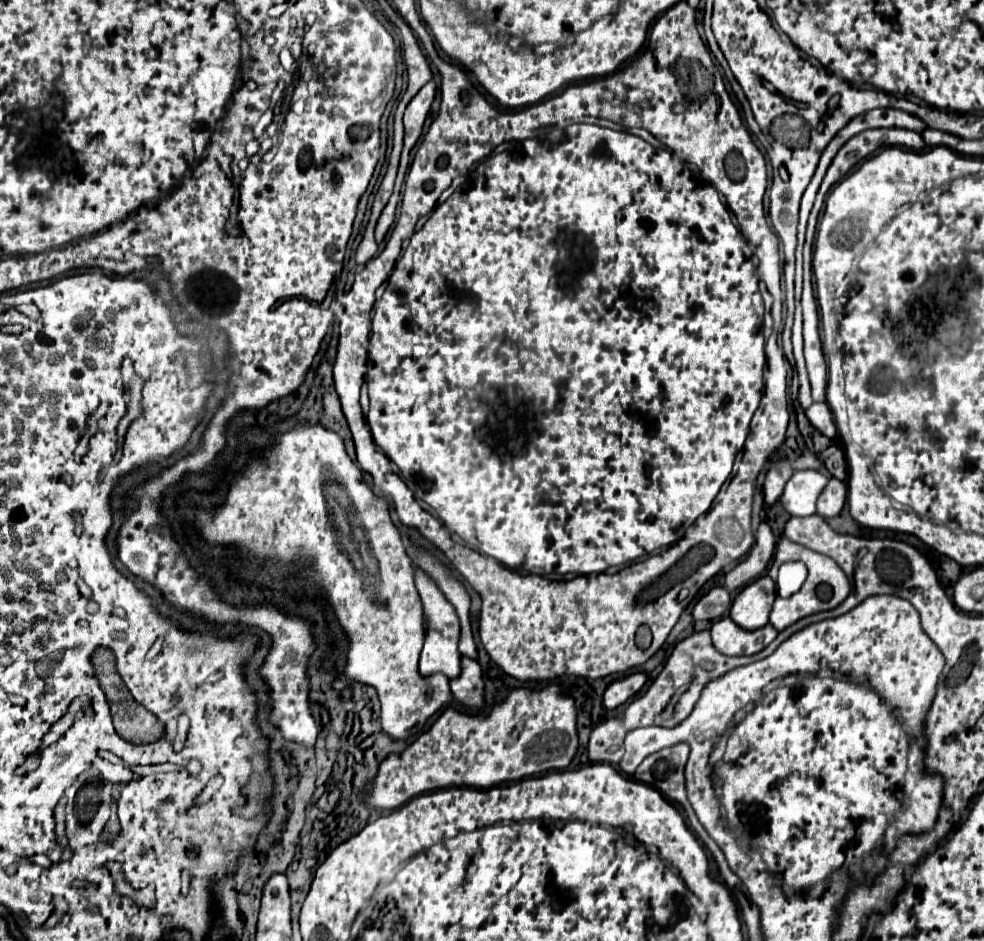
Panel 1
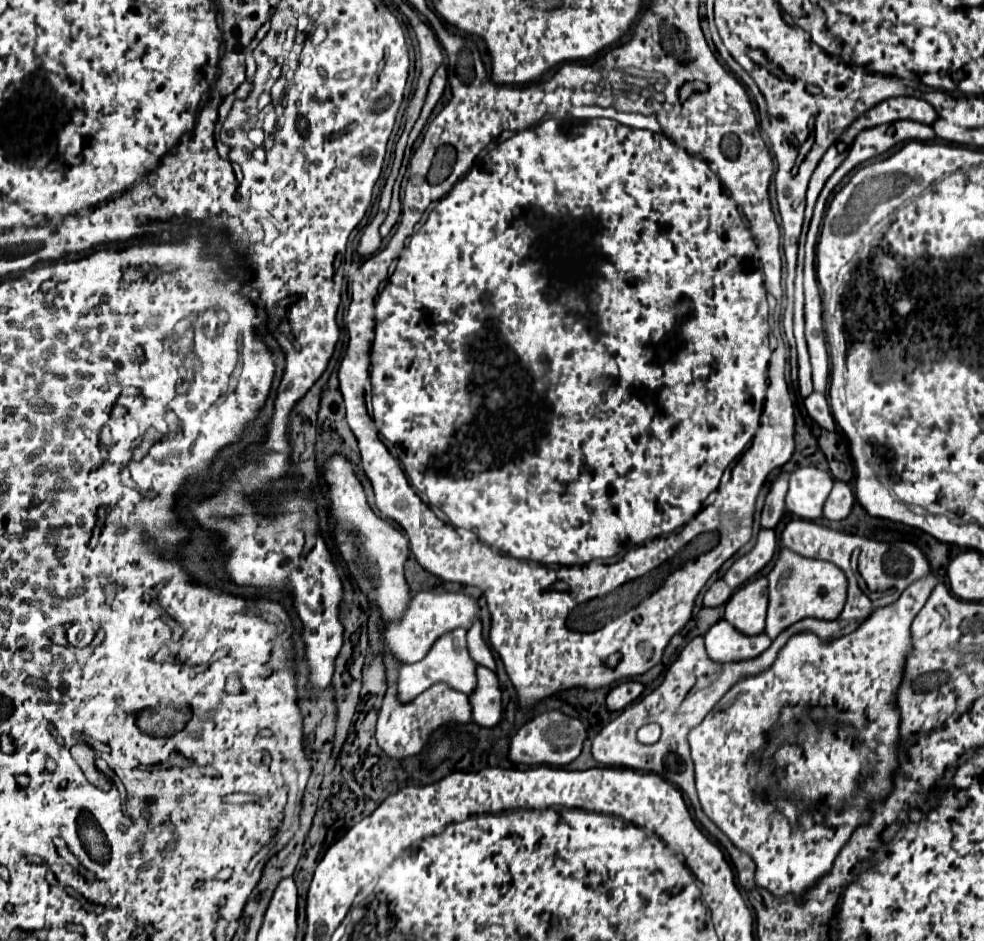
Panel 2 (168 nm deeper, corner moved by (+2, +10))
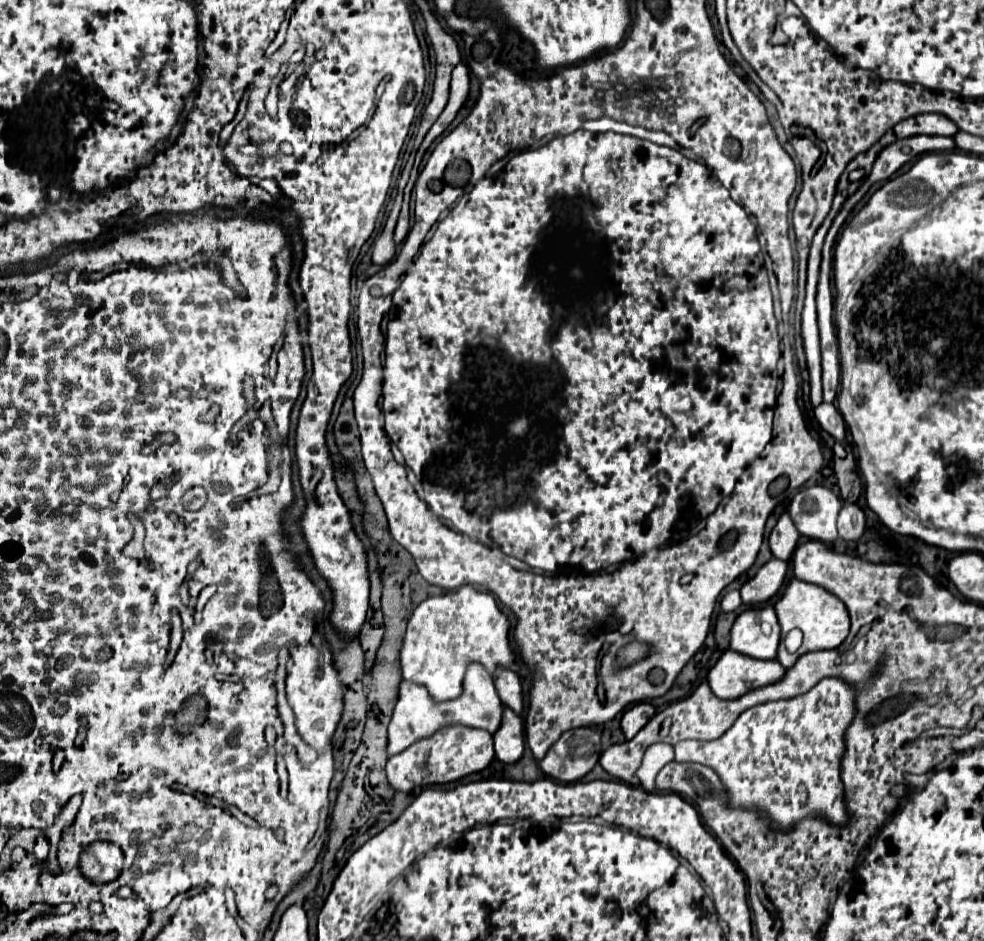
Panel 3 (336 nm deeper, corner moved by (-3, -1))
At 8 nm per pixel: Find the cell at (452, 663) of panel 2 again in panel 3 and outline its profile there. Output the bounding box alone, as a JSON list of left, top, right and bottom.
[387,662,501,756]

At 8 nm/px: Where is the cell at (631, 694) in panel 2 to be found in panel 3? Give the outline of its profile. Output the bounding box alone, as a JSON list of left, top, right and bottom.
[621,702,655,738]

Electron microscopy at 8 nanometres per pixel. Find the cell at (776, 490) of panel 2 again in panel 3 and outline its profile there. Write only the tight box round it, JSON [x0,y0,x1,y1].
[769,512,801,560]

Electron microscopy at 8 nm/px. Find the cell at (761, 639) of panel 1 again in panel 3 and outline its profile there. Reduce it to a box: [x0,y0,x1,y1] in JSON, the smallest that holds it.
[709,650,785,700]

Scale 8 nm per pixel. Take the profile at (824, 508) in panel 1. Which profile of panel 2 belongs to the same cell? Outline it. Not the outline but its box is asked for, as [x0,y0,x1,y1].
[824,481,856,521]

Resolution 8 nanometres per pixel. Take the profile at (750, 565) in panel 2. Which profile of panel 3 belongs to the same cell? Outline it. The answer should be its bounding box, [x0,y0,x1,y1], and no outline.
[741,558,787,606]

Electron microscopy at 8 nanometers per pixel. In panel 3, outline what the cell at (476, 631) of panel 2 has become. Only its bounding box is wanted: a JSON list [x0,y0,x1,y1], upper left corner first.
[493,666,523,714]

